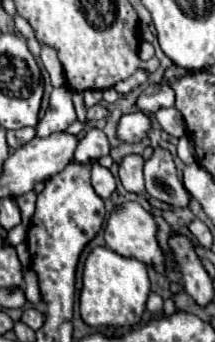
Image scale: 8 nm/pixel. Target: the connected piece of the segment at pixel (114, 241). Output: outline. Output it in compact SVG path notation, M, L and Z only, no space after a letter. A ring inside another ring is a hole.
M123 203L123 205L117 205L113 215L109 217L103 233L105 233L105 243L111 251L123 255L123 257L131 257L131 259L137 259L149 267L153 267L159 275L165 273L167 269L167 261L165 261L165 253L157 241L157 221L155 217L143 209L139 203Z

